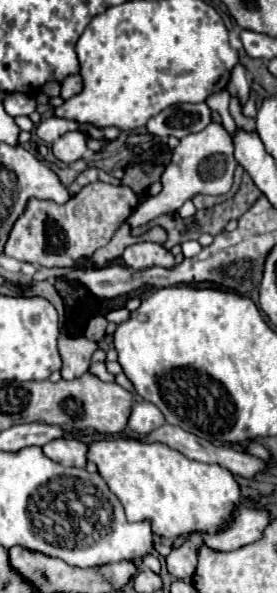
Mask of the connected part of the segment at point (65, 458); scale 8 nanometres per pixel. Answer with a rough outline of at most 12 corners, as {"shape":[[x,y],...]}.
{"shape":[[75,437],[55,439],[43,447],[63,467],[87,465],[89,447]]}

